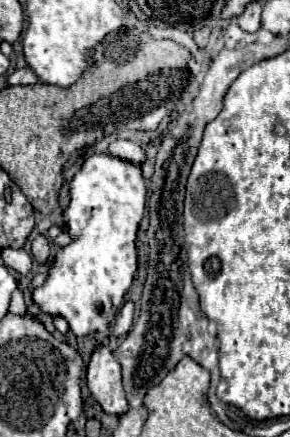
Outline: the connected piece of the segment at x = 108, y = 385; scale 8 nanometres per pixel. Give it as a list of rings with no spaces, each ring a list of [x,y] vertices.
[[[99,346],[93,350],[87,362],[85,380],[91,396],[107,414],[121,416],[127,412],[129,406],[125,400],[125,390],[121,388],[121,366],[109,346]]]

